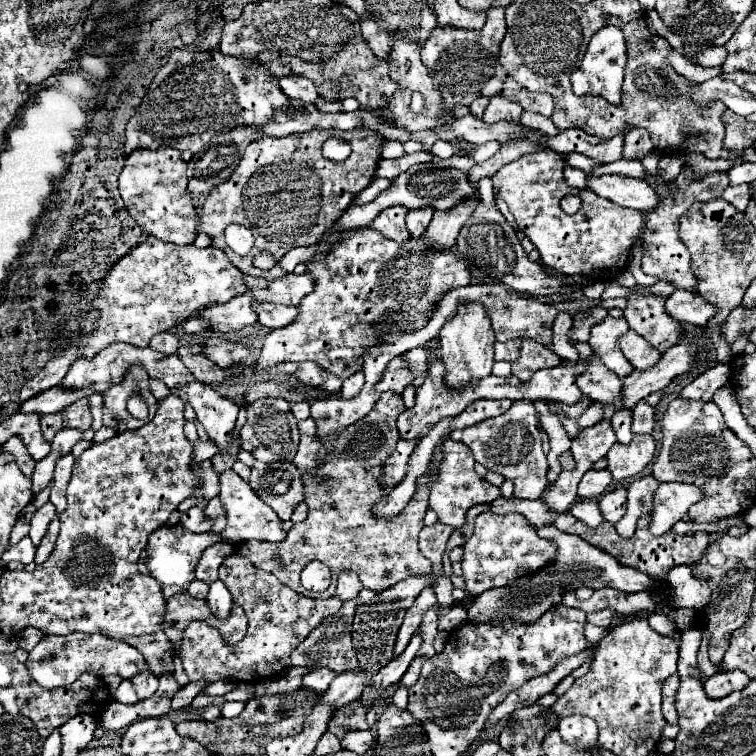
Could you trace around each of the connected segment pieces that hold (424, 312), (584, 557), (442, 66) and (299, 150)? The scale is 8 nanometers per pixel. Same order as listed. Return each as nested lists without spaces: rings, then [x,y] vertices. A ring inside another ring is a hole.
[[[353,228],[341,238],[323,260],[307,264],[307,270],[313,274],[315,288],[311,294],[307,294],[301,304],[297,306],[299,314],[293,324],[267,332],[261,348],[259,362],[255,366],[257,372],[271,370],[281,362],[315,362],[323,370],[335,374],[337,378],[345,380],[361,370],[361,352],[377,340],[377,324],[385,318],[389,312],[401,312],[403,320],[407,322],[405,330],[419,330],[429,322],[429,316],[433,316],[433,308],[437,306],[437,300],[445,296],[445,292],[467,286],[471,282],[471,270],[469,264],[459,258],[457,254],[445,250],[437,250],[433,244],[429,244],[423,238],[409,238],[405,244],[397,244],[385,236],[381,236],[377,230],[367,228]]]
[[[547,524],[547,526],[539,528],[537,532],[539,532],[541,538],[547,538],[547,540],[557,544],[559,550],[557,550],[555,562],[549,564],[547,568],[543,568],[541,572],[537,572],[531,578],[521,578],[521,580],[511,582],[507,588],[493,588],[493,590],[483,592],[479,598],[475,598],[473,606],[469,608],[469,620],[471,622],[501,624],[503,620],[511,618],[511,620],[527,624],[527,622],[539,620],[549,608],[561,604],[561,596],[569,588],[577,590],[581,586],[587,586],[587,588],[599,590],[599,588],[611,586],[611,588],[621,590],[621,592],[649,592],[659,582],[659,580],[653,580],[651,576],[647,576],[639,570],[633,570],[633,568],[627,568],[627,566],[619,564],[613,556],[605,554],[603,550],[599,550],[591,544],[587,544],[579,536],[557,530],[553,524]]]
[[[491,8],[487,12],[487,24],[483,30],[457,30],[457,28],[433,28],[427,38],[421,60],[429,68],[429,74],[435,82],[435,88],[443,96],[443,112],[451,112],[451,106],[463,104],[471,106],[475,98],[481,96],[505,96],[523,106],[523,110],[531,110],[543,116],[551,116],[553,98],[543,92],[529,92],[521,88],[499,64],[499,46],[507,32],[505,26],[505,8]]]
[[[371,128],[343,130],[317,130],[303,134],[289,134],[283,138],[259,138],[247,146],[241,164],[231,174],[231,178],[209,192],[203,202],[199,216],[199,230],[213,238],[213,246],[221,248],[231,264],[243,274],[261,276],[269,282],[281,278],[281,268],[259,270],[253,266],[253,256],[261,250],[271,252],[281,260],[289,248],[313,246],[321,240],[325,228],[345,212],[355,200],[355,196],[365,190],[375,178],[377,164],[381,160],[383,138]],[[337,136],[351,144],[351,156],[343,162],[333,162],[323,158],[321,146],[327,138]],[[229,224],[243,224],[255,236],[255,246],[247,256],[235,254],[225,244],[225,228]]]

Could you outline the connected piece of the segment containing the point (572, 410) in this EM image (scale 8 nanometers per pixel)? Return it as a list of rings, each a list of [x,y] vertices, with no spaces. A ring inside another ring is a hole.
[[[583,398],[579,404],[573,404],[573,406],[567,406],[567,404],[559,404],[563,408],[563,412],[569,416],[569,418],[577,418],[581,416],[581,412],[585,412],[585,408],[589,408],[591,400],[589,398]]]

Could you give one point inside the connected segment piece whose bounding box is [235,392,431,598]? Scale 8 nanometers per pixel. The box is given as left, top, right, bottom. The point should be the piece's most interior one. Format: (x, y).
(340, 531)

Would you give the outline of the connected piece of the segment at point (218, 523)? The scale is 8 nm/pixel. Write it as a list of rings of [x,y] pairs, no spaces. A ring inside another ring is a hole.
[[[211,498],[211,500],[209,500],[209,504],[207,504],[207,508],[205,508],[205,514],[207,514],[209,518],[213,516],[215,528],[219,528],[219,530],[225,530],[225,528],[227,528],[227,512],[225,512],[225,508],[223,508],[223,504],[221,504],[219,498]]]

